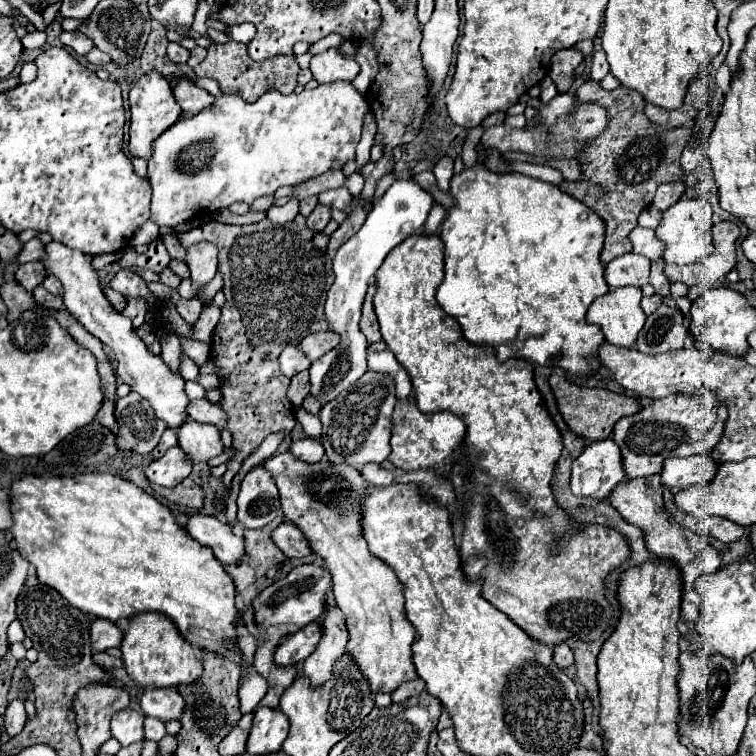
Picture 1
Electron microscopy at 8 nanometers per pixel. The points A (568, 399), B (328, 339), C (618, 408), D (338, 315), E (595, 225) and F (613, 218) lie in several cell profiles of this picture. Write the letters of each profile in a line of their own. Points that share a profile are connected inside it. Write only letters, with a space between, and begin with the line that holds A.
A C
B
D
E
F

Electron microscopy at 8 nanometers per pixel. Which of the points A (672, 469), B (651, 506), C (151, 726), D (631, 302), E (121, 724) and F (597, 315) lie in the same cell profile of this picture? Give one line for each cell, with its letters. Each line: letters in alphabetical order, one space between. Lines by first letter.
A
B
C
D F
E

